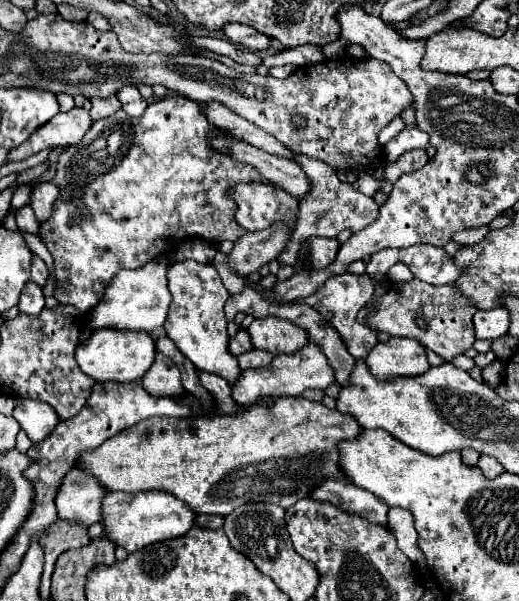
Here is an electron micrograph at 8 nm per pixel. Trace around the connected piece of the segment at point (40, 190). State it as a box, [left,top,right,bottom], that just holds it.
[29,181,59,221]

